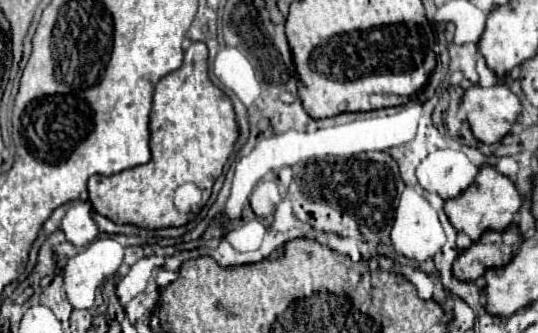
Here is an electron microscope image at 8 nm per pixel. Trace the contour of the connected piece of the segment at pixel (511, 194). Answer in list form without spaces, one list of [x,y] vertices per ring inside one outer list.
[[[489,165],[479,169],[479,175],[475,177],[473,185],[465,193],[461,193],[461,197],[445,201],[445,213],[451,225],[457,231],[469,235],[471,241],[479,241],[483,231],[505,231],[511,225],[513,215],[519,211],[519,207],[521,207],[521,197],[513,181]]]

